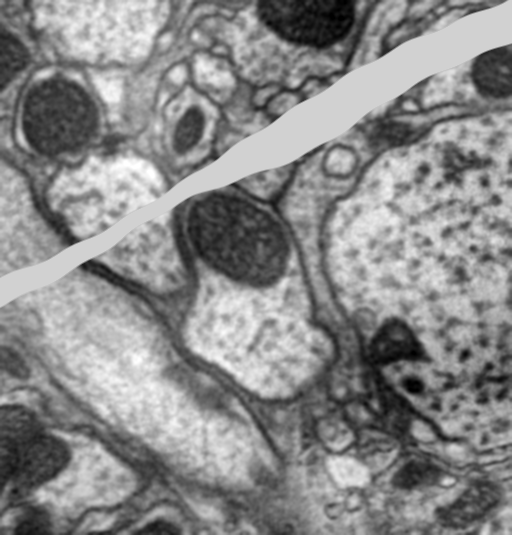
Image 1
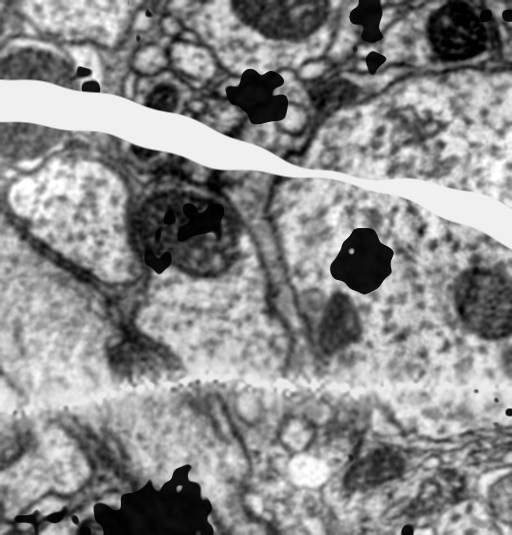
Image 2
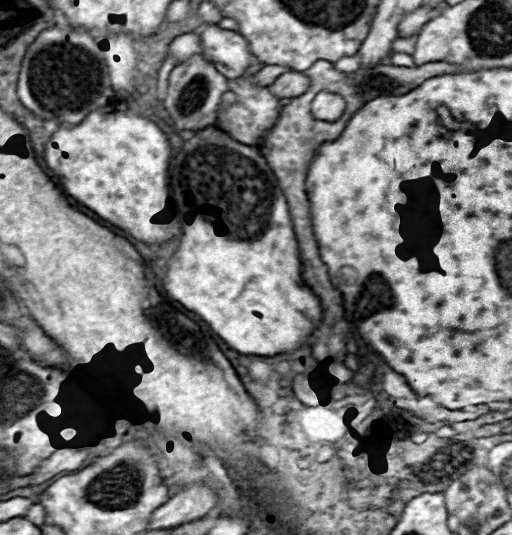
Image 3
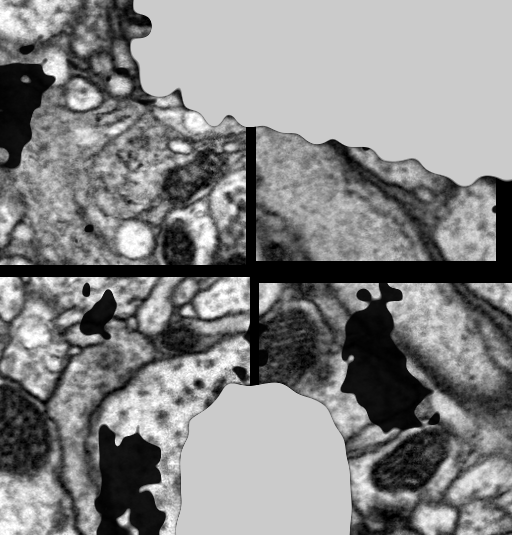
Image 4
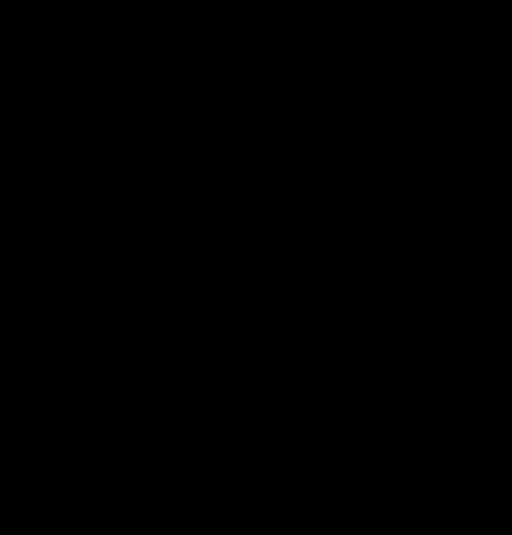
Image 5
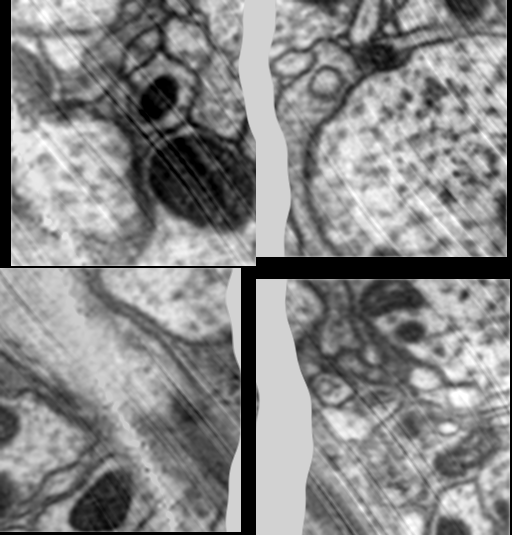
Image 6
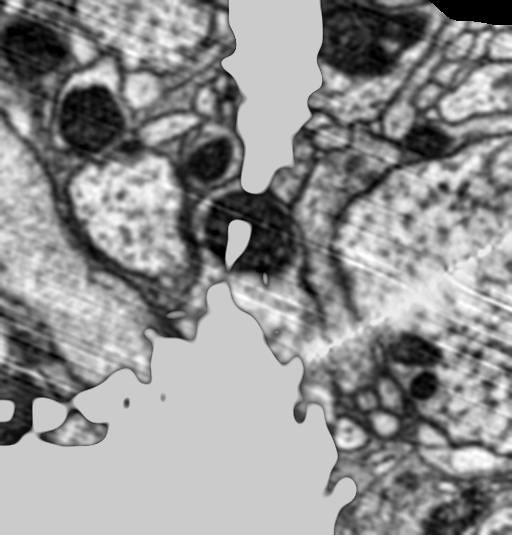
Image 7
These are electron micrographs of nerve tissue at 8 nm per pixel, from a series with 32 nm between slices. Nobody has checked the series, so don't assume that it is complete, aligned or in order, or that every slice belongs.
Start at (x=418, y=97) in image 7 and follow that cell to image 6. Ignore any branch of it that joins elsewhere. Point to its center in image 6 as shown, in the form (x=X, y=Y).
(x=388, y=4)

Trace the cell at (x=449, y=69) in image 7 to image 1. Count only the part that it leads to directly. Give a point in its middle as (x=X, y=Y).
(x=419, y=9)

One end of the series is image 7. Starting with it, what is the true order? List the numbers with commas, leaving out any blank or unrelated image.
7, 4, 6, 1, 3, 2

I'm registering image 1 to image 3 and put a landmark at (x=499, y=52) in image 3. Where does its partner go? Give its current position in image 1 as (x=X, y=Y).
(x=505, y=93)

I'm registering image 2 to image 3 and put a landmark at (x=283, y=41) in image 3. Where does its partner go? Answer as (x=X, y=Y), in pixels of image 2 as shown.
(x=246, y=52)

